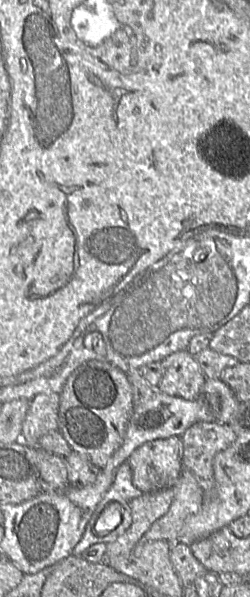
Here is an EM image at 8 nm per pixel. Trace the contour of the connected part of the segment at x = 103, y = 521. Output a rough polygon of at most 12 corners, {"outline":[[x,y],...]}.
{"outline":[[130,464],[118,468],[73,554],[112,543],[130,528],[130,502],[143,492]]}

